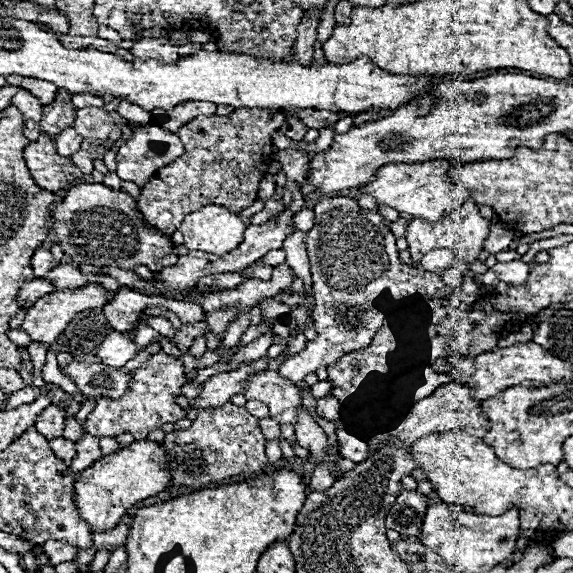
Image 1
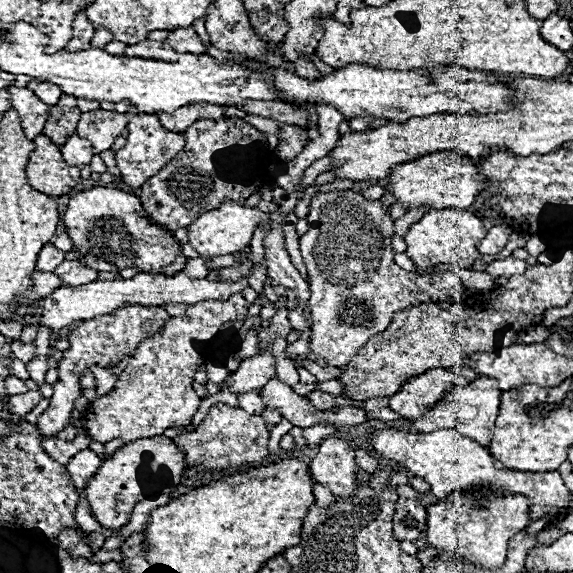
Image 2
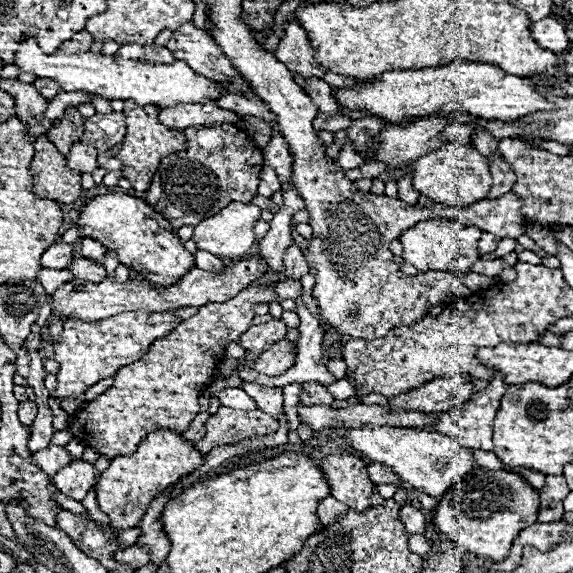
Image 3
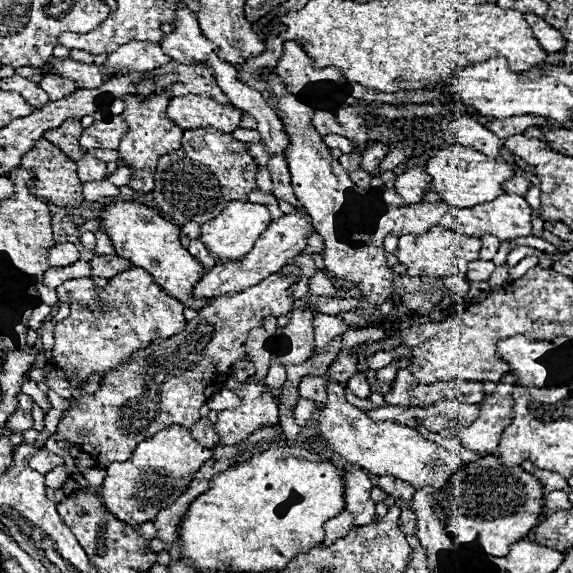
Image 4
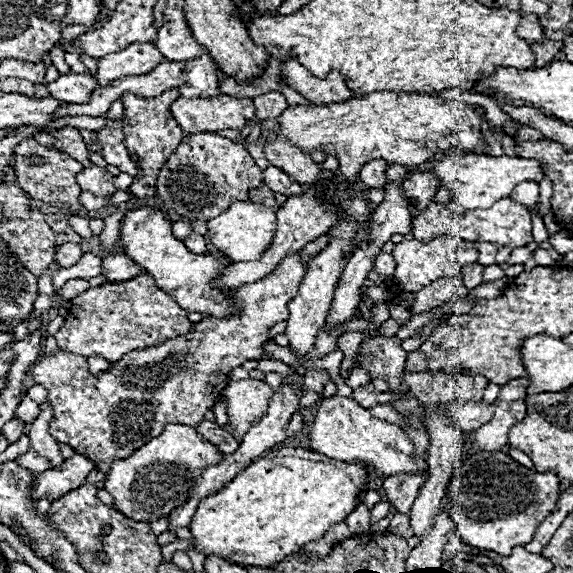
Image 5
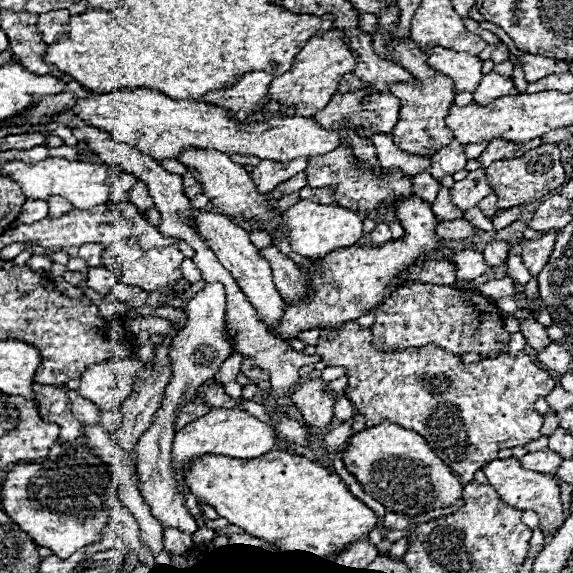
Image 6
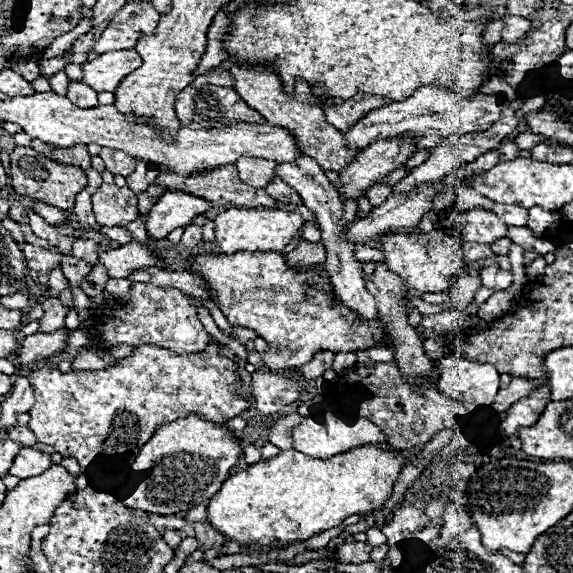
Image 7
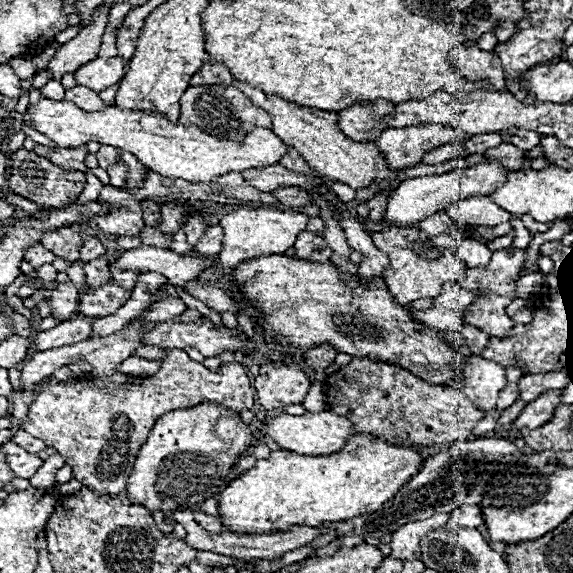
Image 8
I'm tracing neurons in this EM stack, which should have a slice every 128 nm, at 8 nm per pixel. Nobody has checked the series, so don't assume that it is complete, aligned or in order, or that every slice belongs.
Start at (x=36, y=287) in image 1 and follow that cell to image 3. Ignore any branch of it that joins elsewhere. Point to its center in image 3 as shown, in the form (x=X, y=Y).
(x=52, y=280)

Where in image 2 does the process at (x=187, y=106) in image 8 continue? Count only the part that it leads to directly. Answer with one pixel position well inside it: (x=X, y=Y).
(x=183, y=118)

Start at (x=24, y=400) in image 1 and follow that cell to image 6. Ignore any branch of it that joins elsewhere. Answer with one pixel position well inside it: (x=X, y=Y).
(x=561, y=442)

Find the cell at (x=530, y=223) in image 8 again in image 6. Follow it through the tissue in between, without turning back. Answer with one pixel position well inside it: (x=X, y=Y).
(x=32, y=211)

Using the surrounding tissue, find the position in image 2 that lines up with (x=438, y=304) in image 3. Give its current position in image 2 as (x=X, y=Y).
(x=438, y=304)

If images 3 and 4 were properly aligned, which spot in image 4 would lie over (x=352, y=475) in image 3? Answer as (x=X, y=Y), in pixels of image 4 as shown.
(x=352, y=475)

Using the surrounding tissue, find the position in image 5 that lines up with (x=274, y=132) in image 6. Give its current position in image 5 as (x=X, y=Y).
(x=298, y=132)

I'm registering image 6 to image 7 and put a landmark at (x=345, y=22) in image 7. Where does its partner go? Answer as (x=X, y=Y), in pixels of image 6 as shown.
(x=227, y=22)

